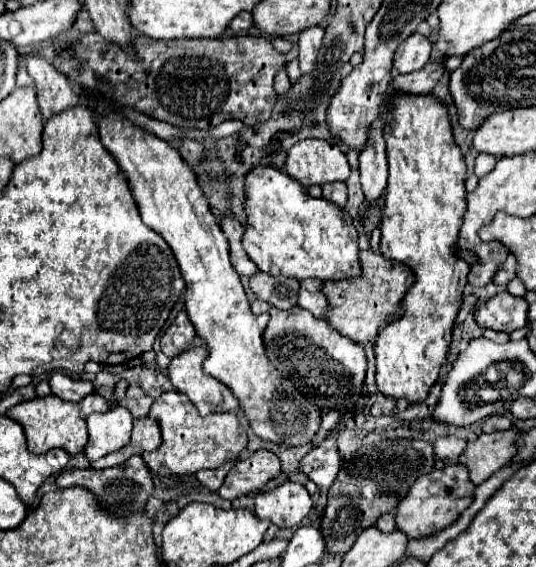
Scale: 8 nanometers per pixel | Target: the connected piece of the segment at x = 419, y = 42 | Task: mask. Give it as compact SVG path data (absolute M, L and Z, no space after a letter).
M413 33L411 37L407 37L399 47L397 53L393 57L393 67L399 73L413 73L421 67L425 67L429 63L429 55L431 55L431 41L425 35Z

